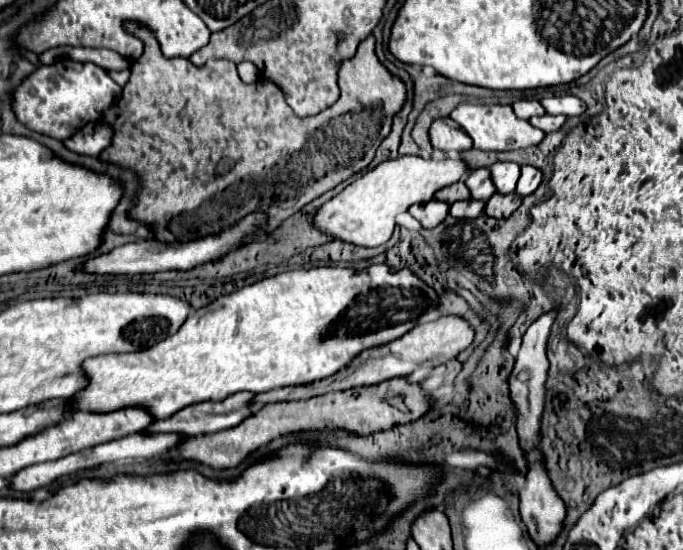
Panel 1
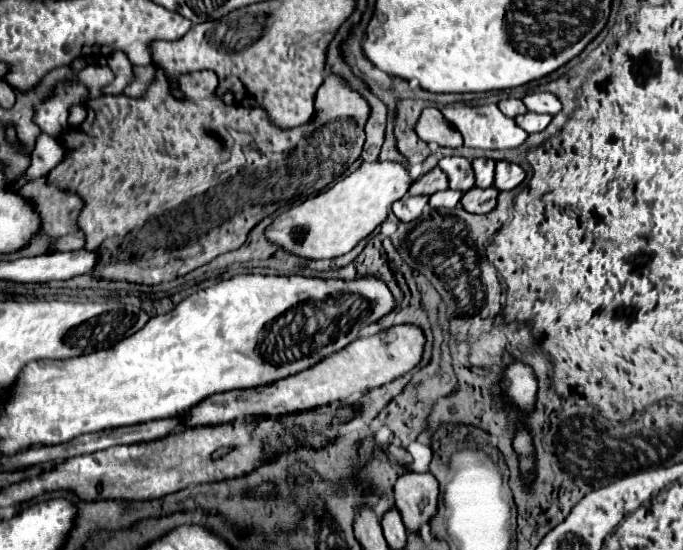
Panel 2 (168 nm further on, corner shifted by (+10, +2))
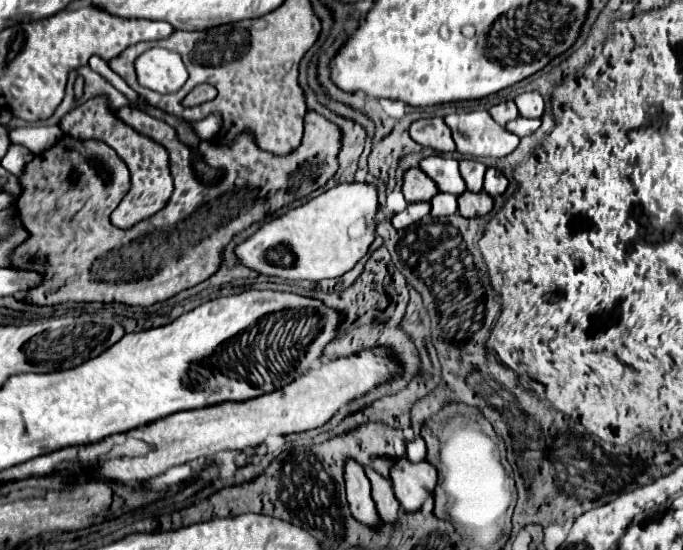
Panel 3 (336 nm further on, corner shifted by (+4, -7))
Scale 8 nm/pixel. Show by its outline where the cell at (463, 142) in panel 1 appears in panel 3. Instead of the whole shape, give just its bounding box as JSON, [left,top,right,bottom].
[410,117,456,153]

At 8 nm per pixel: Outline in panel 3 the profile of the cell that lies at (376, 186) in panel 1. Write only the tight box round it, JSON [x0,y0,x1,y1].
[236,183,378,281]

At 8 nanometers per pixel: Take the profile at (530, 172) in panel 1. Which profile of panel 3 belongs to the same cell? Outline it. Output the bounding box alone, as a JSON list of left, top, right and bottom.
[484,167,508,197]

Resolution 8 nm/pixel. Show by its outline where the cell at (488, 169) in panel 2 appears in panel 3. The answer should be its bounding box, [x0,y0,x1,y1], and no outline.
[458,159,486,193]

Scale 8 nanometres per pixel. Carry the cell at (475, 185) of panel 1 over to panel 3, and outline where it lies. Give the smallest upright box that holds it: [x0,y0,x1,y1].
[420,155,466,195]

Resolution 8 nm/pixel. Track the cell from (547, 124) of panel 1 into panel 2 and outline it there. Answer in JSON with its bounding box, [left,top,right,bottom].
[514,112,552,134]

